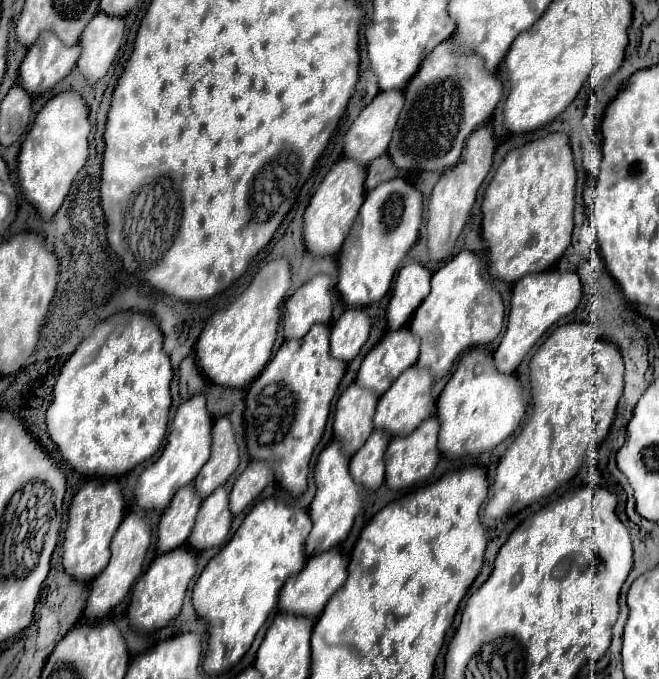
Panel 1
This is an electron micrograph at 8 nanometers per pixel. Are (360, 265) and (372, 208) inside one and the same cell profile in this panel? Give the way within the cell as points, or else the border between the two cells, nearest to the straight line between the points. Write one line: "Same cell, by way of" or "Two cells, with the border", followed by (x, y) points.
Same cell, by way of (366, 236)

